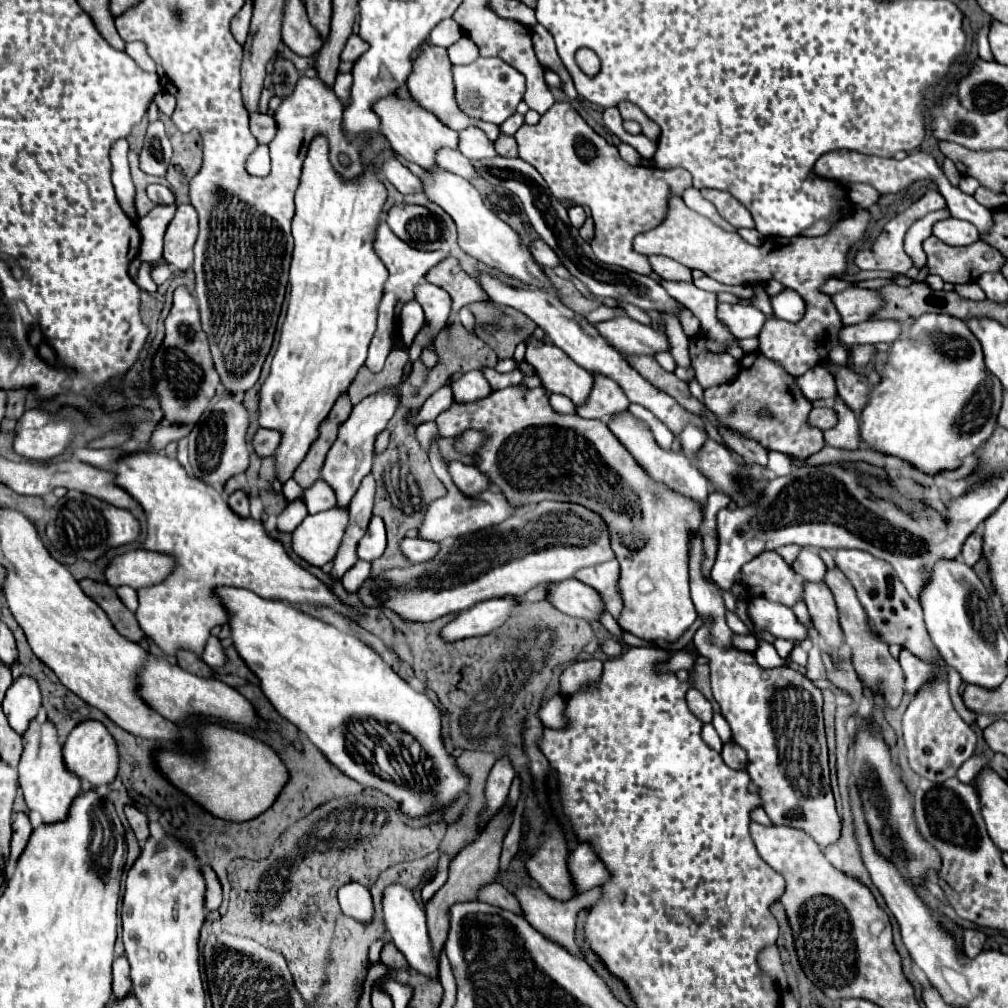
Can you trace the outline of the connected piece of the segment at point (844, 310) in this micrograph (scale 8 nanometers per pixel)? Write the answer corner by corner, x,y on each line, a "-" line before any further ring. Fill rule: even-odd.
848,288
844,292
834,294
832,300
846,326
872,318
884,306
882,292
870,288

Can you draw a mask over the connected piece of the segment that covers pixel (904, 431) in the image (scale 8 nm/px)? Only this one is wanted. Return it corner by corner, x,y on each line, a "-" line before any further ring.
920,316
892,344
882,382
872,390
870,400
862,410
860,434
866,444
884,454
904,458
930,476
944,468
958,468
962,460
974,454
996,428
996,418
1002,406
1002,384
990,382
988,378
990,372
984,366
982,346
966,322
954,316

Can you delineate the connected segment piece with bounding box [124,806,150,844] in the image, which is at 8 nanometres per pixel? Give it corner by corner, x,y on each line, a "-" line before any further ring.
126,806
124,812
126,812
126,818
128,818
128,822
130,822
130,826
132,826
138,842
142,844
148,838
148,834
150,834
148,832
148,818
146,818
146,814
140,812
140,810
136,810
134,806

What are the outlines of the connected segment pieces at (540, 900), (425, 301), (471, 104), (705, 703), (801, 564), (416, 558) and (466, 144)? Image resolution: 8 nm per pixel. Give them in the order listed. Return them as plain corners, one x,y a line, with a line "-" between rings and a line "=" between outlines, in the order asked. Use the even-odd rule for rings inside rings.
597,886
587,892
579,894
576,898
568,900
568,902
560,902
560,900
554,900
550,898
546,892
542,890
530,890
530,888
518,888
514,892
522,904
522,912
526,916
526,920
548,940
560,944
562,948
566,948
570,954
578,956
578,958
584,958
578,942
576,942
576,919
578,912
584,908
591,907
601,897
601,887
=
424,282
422,286
418,286
416,302
420,302
420,306
424,308
426,324
416,334
416,338
410,346
410,360
412,362
416,358
420,358
424,348
434,342
434,336
448,324
448,318
452,312
452,298
446,294
446,290
434,286
430,282
=
478,58
470,66
454,66
454,86
458,106
468,116
500,126
516,112
516,106
522,102
526,80
516,68
498,58
=
688,690
686,702
688,702
688,708
690,708
702,722
710,722
710,720
712,720
712,704
710,704
710,701
705,698
700,690
=
802,548
798,558
794,560
794,570
808,582
824,582
826,566
822,558
816,554
816,550
=
408,538
402,542
402,552
406,554
406,558
410,558
412,562
428,562
432,560
440,550
440,544
436,542
428,542
428,540
420,540
420,538
=
466,128
460,132
460,152
470,160
486,160
496,158
494,142
480,128

